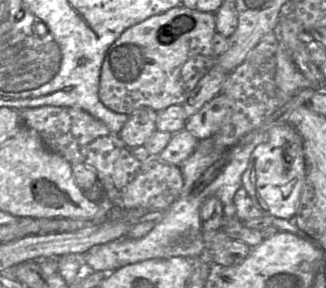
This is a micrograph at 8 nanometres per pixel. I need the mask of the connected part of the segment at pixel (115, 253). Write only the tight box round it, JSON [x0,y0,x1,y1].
[84,133,268,271]

